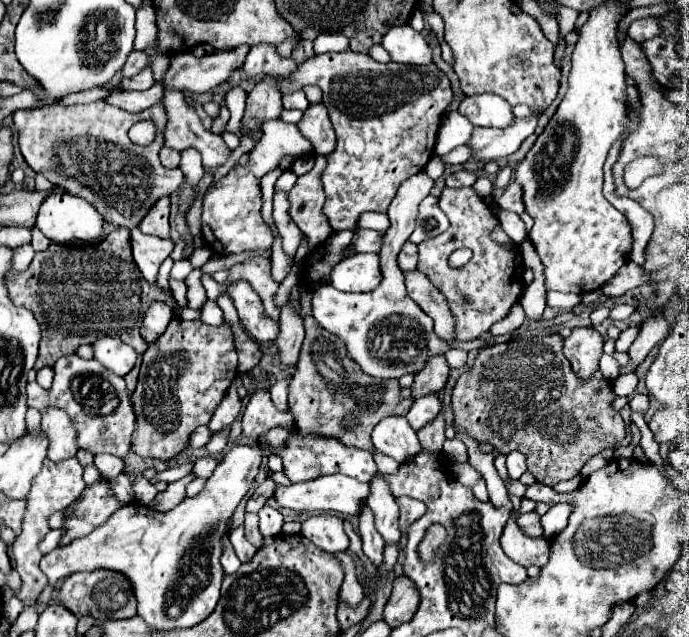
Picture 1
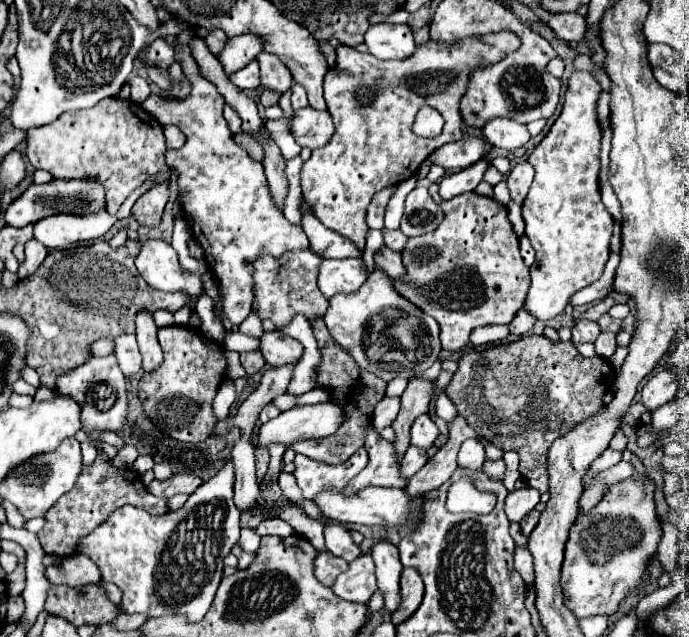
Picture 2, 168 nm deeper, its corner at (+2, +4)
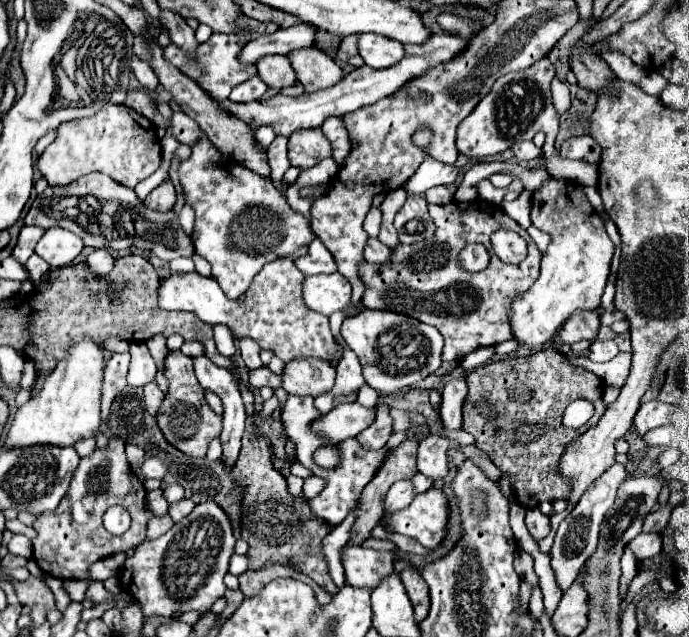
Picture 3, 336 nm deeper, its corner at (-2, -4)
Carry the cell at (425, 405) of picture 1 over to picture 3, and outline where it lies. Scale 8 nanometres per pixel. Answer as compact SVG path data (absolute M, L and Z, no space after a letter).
M428 435L418 447L418 471L430 479L442 479L448 471L448 451L450 441L438 435Z

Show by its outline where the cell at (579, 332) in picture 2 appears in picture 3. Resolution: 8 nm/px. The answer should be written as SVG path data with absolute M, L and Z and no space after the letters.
M590 311L590 313L574 313L574 317L570 317L570 321L566 321L566 325L560 331L560 339L564 343L578 343L578 341L594 341L598 337L600 331L600 315L598 311Z

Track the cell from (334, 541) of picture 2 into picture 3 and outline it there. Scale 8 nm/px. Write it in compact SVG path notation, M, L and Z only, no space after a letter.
M346 545L340 549L340 559L346 571L346 581L358 587L378 585L386 573L394 571L394 553L392 551L374 551L362 549L358 545Z

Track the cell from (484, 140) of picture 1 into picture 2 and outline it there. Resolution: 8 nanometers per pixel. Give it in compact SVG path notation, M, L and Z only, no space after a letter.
M464 137L430 153L428 161L432 165L440 165L444 171L460 171L482 159L486 145L488 143L482 137Z

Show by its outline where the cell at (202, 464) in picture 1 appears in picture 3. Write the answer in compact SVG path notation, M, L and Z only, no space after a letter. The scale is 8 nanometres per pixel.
M182 499L182 501L178 501L178 503L172 503L170 505L170 509L168 509L168 513L172 515L172 519L174 521L180 521L182 517L186 517L192 509L194 509L194 501L192 499Z

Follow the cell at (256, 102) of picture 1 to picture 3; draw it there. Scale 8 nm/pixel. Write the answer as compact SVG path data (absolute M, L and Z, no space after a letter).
M284 55L262 57L256 63L256 69L258 69L258 75L262 77L262 81L272 89L292 87L296 83L296 73Z

